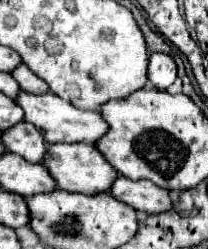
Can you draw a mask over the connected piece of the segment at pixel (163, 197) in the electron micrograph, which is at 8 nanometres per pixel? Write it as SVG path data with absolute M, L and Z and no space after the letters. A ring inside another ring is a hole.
M118 176L118 180L112 182L110 194L146 214L158 214L172 208L172 196L168 190L158 188L150 180L128 180L126 176Z

